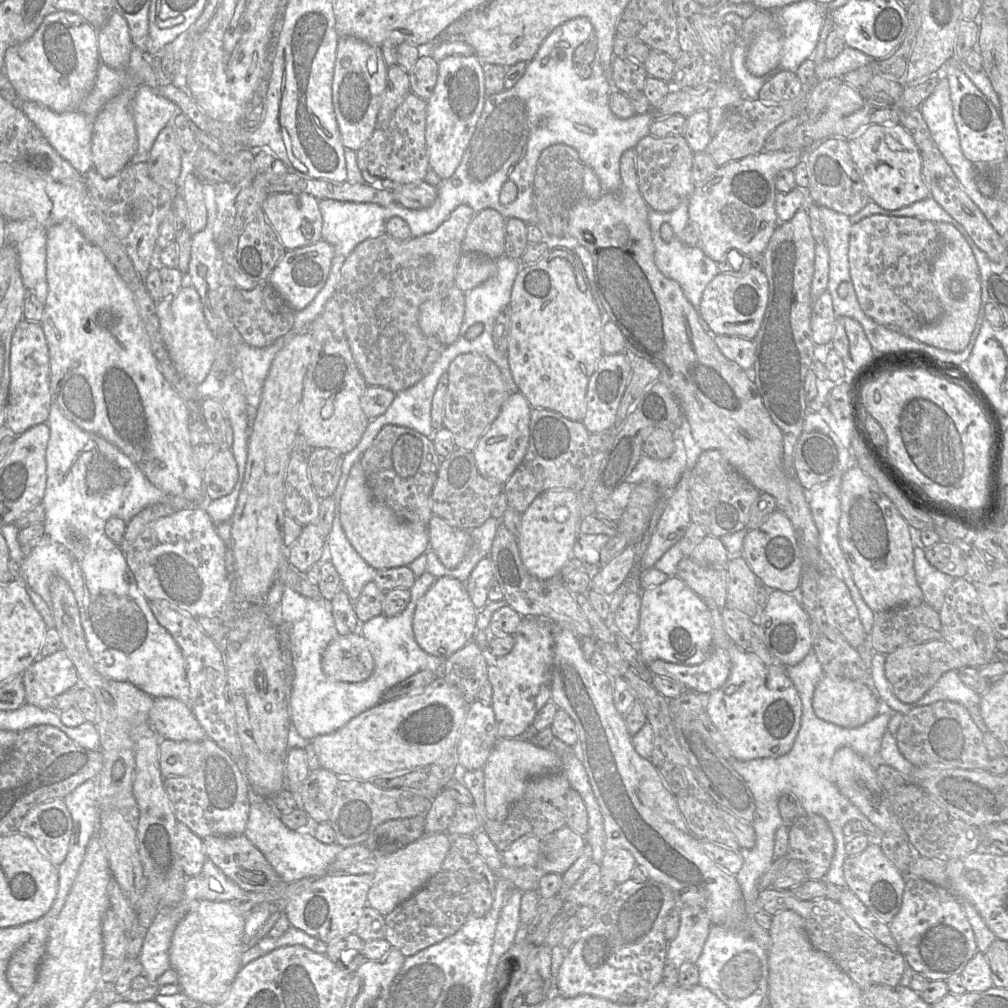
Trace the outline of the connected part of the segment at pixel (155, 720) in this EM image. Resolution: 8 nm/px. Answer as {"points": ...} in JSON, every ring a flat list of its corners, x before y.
{"points":[[172,697,154,698,148,721,160,738,201,742,206,734,191,709]]}

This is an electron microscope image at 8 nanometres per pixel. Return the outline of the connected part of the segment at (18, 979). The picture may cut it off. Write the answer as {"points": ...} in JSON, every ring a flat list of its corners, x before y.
{"points":[[27,942,13,953,8,962,7,981,21,997,29,994,36,982,45,948,46,944]]}

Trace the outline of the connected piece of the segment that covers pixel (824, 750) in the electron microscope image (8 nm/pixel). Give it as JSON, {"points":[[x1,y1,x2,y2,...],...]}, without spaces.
{"points":[[812,649,798,664,785,666,785,669,802,703,800,729,792,748,777,758,756,758,748,761,728,760,749,786,756,804,752,822,756,843,752,849,743,850,744,862,741,869,735,874,742,893,745,912,749,918,754,918,755,914,760,911,756,906,759,893,757,882,774,860,775,833,779,826,784,823,778,810,778,798,782,793,794,794,804,813,819,814,827,821,834,837,835,852,824,880,826,883,832,883,838,887,846,887,843,874,843,863,847,857,843,833,845,824,856,820,865,828,865,834,882,836,883,833,847,797,842,795,832,782,830,768,834,753,841,747,849,747,871,764,884,763,901,772,906,778,913,771,913,765,899,751,896,737,887,730,893,713,889,708,883,708,872,720,856,728,844,728,826,722,816,716,812,706,816,685,825,675,814,650]]}

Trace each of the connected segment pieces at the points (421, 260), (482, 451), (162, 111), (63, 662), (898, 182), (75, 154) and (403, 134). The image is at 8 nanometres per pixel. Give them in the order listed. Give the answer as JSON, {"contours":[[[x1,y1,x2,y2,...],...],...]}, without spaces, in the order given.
{"contours":[[[461,204,431,233,405,241,395,240,387,233,366,239,353,249,343,263,335,298,341,309,353,358,368,386,398,393,420,381,438,360,445,346,437,338,423,334,419,325,419,307,425,301,441,299,455,285,455,265,463,253,462,241,475,214,470,206]],[[520,392,511,393,489,428,479,439,473,455,478,471,485,478,504,485,522,462,529,443,531,406]],[[147,85,138,87,131,103,138,148,130,163,146,162,152,146,175,115,179,107]],[[64,649,37,658,22,673,26,703,43,710,53,710,56,698,78,687,80,678]],[[871,124,848,138,851,158,869,199,886,210,909,206,930,196,922,176,920,151,910,133,900,124]],[[19,100,17,105,41,131,55,151,67,160,78,172,85,175,89,170,93,169,91,143,96,116,90,116,78,110,57,113,31,101]],[[410,91,388,123,376,127,369,140,356,151,357,165,366,184,392,190,424,180,429,166,425,141,426,105,427,101]]]}

